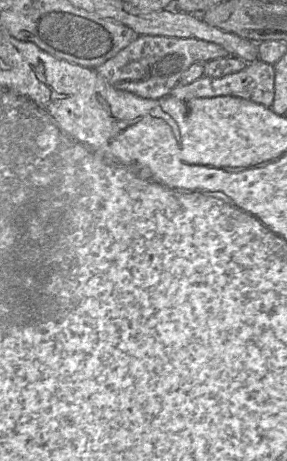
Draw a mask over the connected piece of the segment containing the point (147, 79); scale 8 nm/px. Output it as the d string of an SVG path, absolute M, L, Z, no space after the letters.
M139 35L117 55L94 70L118 90L129 92L140 98L159 99L171 93L178 85L182 74L192 64L228 56L230 56L229 53L222 46L200 39Z

